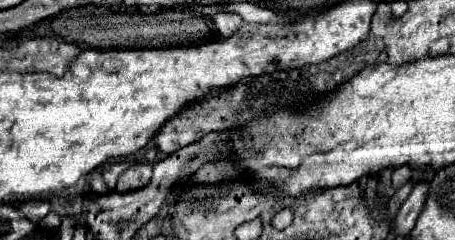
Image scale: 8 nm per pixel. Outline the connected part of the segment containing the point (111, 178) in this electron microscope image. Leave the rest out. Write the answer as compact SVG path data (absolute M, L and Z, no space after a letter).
M115 161L115 163L105 163L103 167L101 167L101 171L103 171L103 179L105 179L105 185L107 185L107 189L115 189L115 183L117 183L117 177L129 167L131 163L127 161L127 163L119 163L119 161Z

